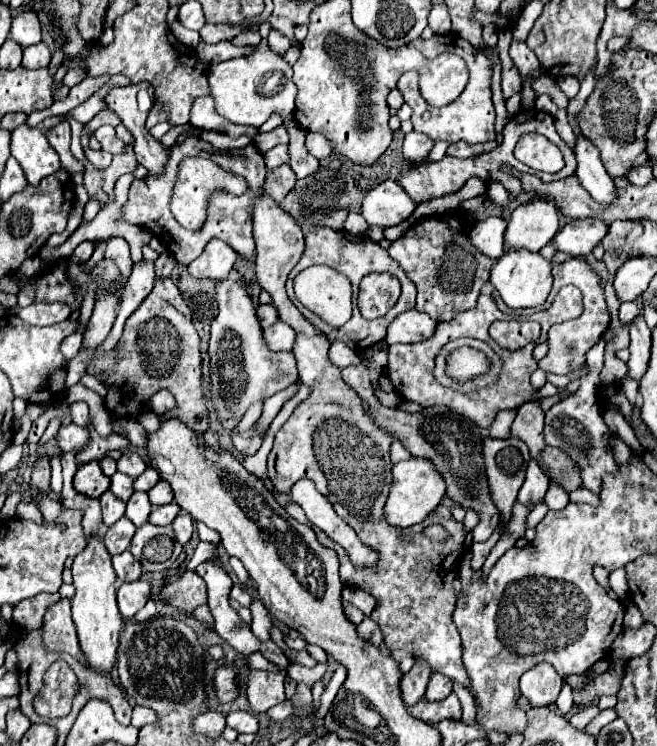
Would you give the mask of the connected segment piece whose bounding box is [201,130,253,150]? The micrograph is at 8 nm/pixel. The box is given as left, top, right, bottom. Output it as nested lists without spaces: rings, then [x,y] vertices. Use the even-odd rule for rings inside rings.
[[[203,130],[201,132],[201,138],[207,140],[207,142],[211,142],[219,150],[233,150],[233,148],[241,148],[241,146],[253,144],[253,138],[249,138],[249,136],[231,138],[227,134],[223,134],[223,132],[213,132],[213,130]]]

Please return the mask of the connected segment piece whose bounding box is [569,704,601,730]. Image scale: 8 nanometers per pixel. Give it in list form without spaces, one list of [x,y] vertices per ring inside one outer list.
[[[593,704],[593,706],[585,706],[585,710],[577,710],[571,718],[569,718],[569,722],[573,724],[573,728],[577,728],[577,730],[583,730],[597,714],[599,714],[601,710],[597,708],[597,704]]]

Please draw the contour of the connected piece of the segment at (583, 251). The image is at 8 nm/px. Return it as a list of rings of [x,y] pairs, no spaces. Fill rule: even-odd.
[[[597,218],[571,220],[567,222],[557,236],[553,236],[551,246],[557,252],[565,252],[569,256],[587,256],[593,246],[603,240],[607,234],[607,224]]]

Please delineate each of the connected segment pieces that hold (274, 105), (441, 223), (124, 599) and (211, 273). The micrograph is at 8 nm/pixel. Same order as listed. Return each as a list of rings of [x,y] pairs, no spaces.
[[[263,40],[251,56],[231,58],[227,62],[219,62],[211,66],[207,80],[209,80],[211,94],[215,96],[217,112],[223,118],[235,124],[247,124],[259,128],[273,114],[279,114],[285,122],[293,120],[297,88],[291,76],[293,76],[291,66],[281,56],[271,52],[267,42]]]
[[[441,216],[417,220],[397,242],[389,246],[389,256],[399,262],[409,280],[417,286],[415,310],[429,314],[435,322],[449,322],[477,302],[477,294],[489,280],[493,260],[471,246],[465,232],[453,232]]]
[[[135,580],[135,582],[125,582],[119,586],[117,590],[117,604],[119,604],[119,612],[125,620],[131,620],[149,600],[151,596],[151,584],[143,582],[143,580]]]
[[[211,240],[203,254],[199,258],[195,258],[187,270],[193,278],[209,278],[213,282],[225,280],[237,260],[237,252],[233,248],[229,248],[225,242],[221,240]]]

